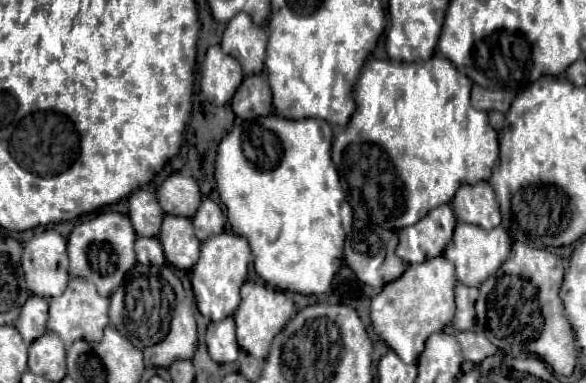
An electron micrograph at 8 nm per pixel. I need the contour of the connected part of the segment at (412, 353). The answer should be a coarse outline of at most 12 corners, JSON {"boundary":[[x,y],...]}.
{"boundary":[[410,264],[370,304],[374,332],[418,360],[454,318],[454,264]]}

